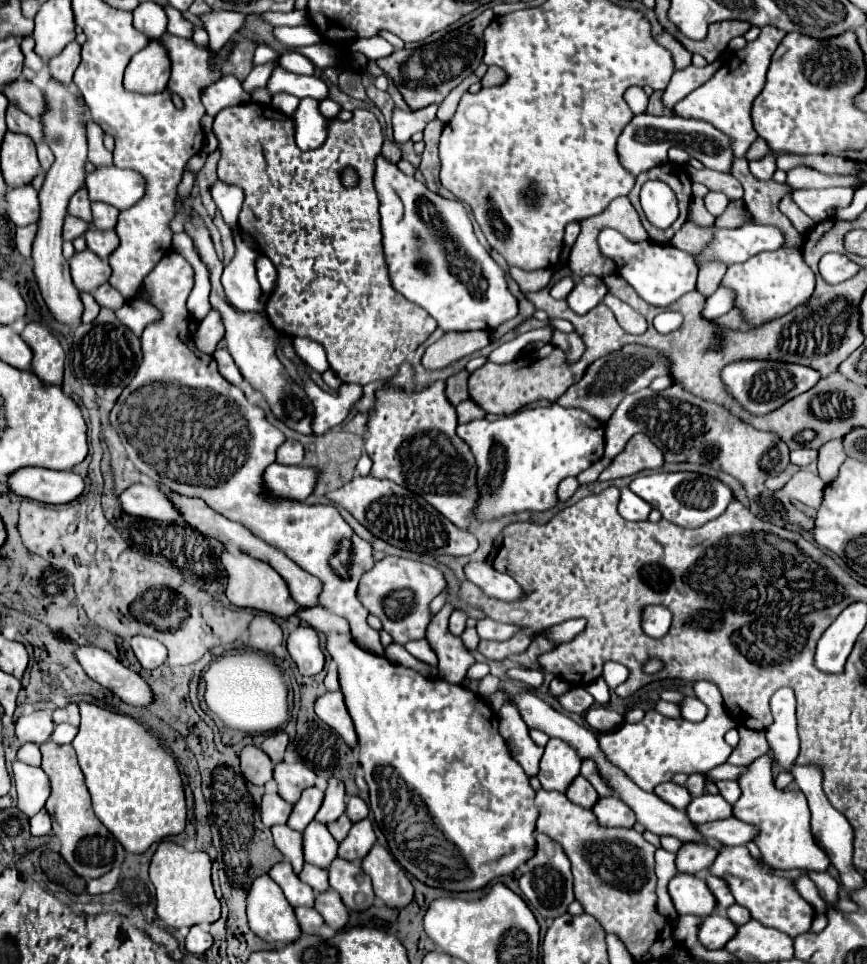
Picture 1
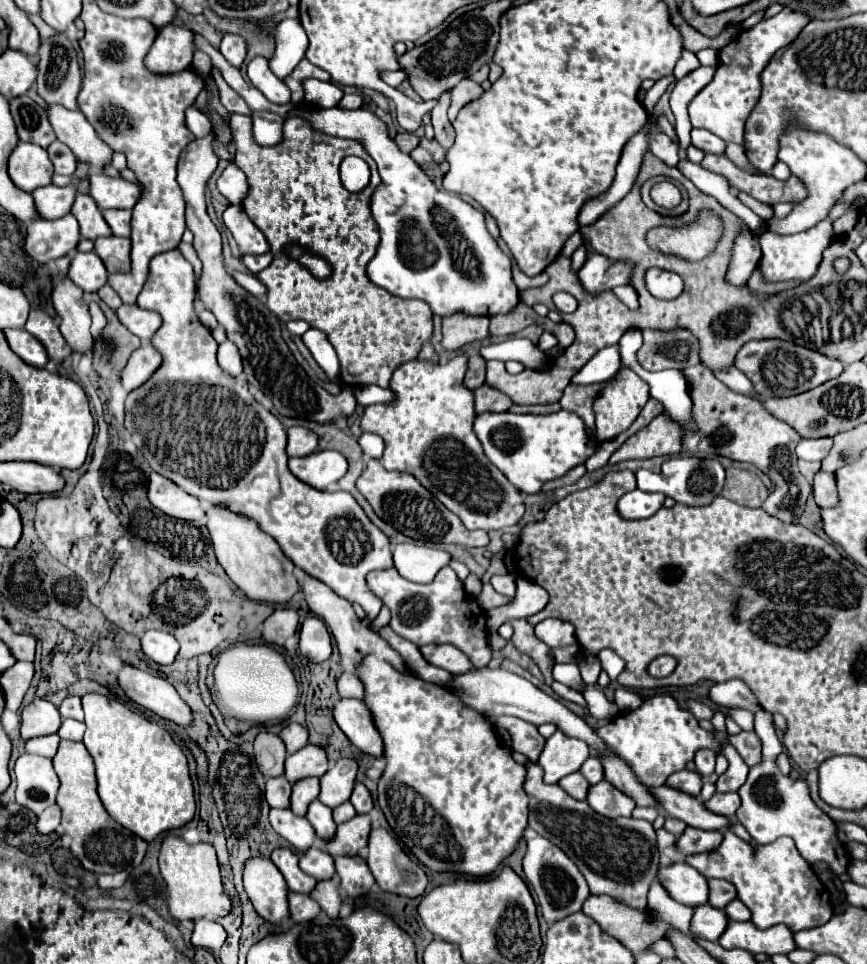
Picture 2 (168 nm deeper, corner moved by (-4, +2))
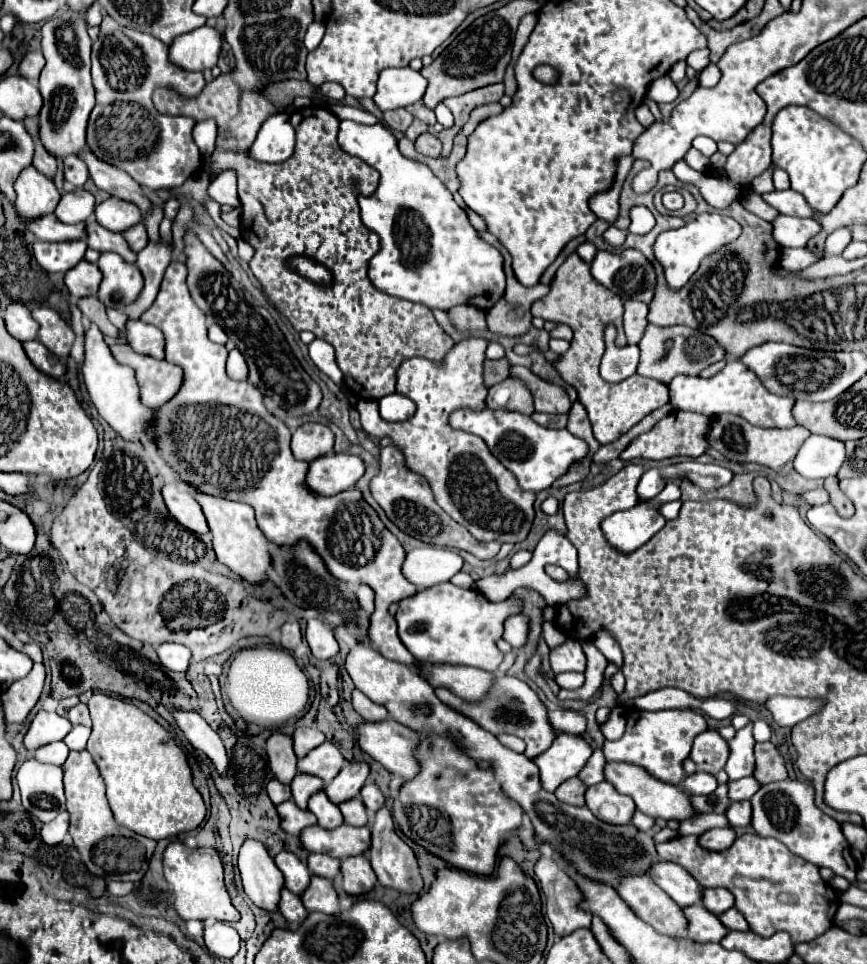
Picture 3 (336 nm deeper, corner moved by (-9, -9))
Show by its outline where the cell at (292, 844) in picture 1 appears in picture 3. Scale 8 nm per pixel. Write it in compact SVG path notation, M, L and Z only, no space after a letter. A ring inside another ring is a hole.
M293 799L279 803L279 805L277 805L277 813L279 813L279 817L281 817L281 827L283 827L287 833L295 835L295 837L299 837L299 833L301 833L305 827L317 823L315 815L313 815L311 811L307 811L307 809L299 809Z

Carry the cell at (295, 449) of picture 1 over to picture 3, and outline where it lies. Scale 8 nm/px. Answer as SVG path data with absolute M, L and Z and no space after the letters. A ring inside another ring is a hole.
M303 423L291 439L291 451L297 459L313 461L315 457L329 455L333 451L335 435L323 423Z

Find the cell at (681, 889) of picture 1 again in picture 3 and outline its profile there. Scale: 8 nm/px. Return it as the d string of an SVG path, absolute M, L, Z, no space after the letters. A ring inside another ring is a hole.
M655 861L649 869L651 879L679 905L695 905L701 901L701 885L683 867L671 861Z

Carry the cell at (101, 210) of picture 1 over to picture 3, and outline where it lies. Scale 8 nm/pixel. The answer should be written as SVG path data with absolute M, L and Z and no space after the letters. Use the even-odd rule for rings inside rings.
M139 223L139 225L131 227L131 229L127 229L127 231L123 233L123 237L127 239L129 247L131 247L135 253L139 253L139 251L149 243L147 231L145 231L145 225L143 225L143 223Z

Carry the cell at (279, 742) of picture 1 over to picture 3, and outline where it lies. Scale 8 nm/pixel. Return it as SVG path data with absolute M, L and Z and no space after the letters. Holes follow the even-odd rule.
M297 727L293 733L293 741L295 741L297 757L305 757L311 749L315 749L317 745L321 745L325 741L325 735L319 729Z

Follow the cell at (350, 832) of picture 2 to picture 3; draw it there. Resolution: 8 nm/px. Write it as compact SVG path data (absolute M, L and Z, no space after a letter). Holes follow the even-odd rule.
M343 823L337 829L329 831L319 825L311 825L301 831L299 841L309 853L325 853L343 859L361 855L371 847L371 829L367 825L353 827Z

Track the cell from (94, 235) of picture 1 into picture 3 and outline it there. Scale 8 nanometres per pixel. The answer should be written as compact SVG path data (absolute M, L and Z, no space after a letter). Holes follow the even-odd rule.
M101 253L97 265L103 273L103 281L99 285L97 299L105 307L125 309L139 297L143 289L143 277L137 265L127 265L115 253Z

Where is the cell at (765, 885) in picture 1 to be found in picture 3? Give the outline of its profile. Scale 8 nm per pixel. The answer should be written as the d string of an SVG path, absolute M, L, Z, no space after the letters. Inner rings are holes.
M745 833L735 839L735 843L729 849L723 851L707 851L699 845L695 835L679 835L665 843L655 843L655 849L659 853L659 859L673 861L681 867L685 867L701 887L723 887L733 893L735 907L743 913L743 917L749 923L749 929L761 937L771 937L777 931L787 931L793 939L793 943L801 941L813 941L821 937L827 929L833 927L833 917L839 907L839 899L835 891L821 879L819 867L793 855L781 841L771 837L759 837L757 833Z

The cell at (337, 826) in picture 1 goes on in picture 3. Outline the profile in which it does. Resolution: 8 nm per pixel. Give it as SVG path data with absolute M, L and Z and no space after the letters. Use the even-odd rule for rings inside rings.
M359 797L343 801L341 811L343 811L345 823L349 823L349 825L367 825L369 823L369 813Z

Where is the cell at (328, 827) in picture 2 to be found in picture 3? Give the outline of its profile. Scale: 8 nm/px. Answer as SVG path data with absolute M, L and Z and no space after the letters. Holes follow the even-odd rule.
M323 789L317 791L317 793L309 799L309 809L311 809L311 813L315 813L317 823L319 823L323 829L335 829L335 827L339 827L339 825L343 823L343 815L341 815L339 805L333 803Z

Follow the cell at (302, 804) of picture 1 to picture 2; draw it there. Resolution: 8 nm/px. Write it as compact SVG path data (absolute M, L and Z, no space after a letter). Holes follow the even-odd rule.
M304 778L302 782L296 782L292 786L292 812L296 816L306 816L308 806L318 798L320 794L320 780L318 778Z

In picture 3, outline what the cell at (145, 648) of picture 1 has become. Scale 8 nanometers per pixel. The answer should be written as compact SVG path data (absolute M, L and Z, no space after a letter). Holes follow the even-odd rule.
M163 643L163 645L159 645L157 655L159 655L161 663L171 671L187 669L189 659L191 659L191 651L185 645L179 645L179 643Z

